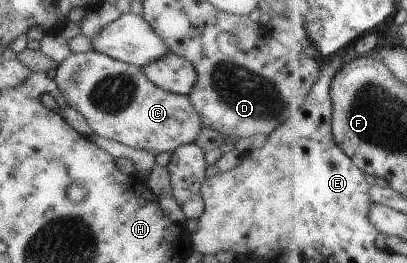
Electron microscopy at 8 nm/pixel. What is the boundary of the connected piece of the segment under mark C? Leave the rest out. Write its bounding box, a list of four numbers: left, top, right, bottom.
[55,52,202,155]

